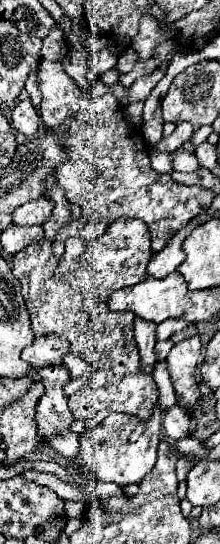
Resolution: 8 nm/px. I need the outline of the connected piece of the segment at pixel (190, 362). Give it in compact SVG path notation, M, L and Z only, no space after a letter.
M188 337L170 349L166 363L168 363L168 373L174 383L176 395L178 395L178 405L184 409L192 409L198 403L200 391L196 383L196 363L200 357L200 337Z

